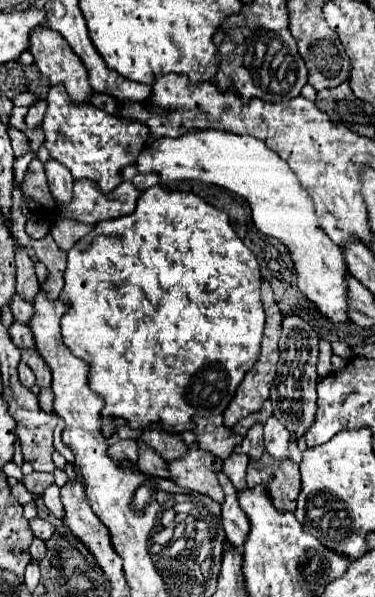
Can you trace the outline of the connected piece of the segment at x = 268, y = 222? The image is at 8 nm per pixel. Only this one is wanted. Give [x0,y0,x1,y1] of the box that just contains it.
[137,132,351,322]

